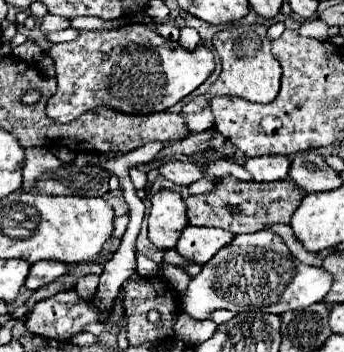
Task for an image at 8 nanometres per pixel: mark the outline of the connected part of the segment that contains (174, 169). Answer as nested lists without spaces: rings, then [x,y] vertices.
[[[165,161],[159,167],[159,175],[163,175],[165,179],[169,179],[169,181],[181,185],[181,187],[187,187],[193,181],[201,179],[203,177],[203,171],[199,167],[195,167],[193,163],[185,163],[185,161]]]

